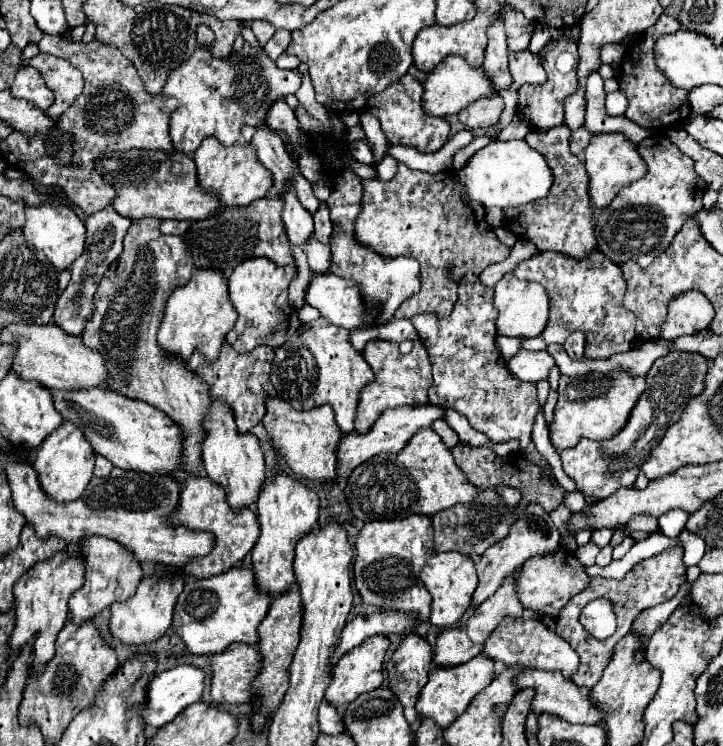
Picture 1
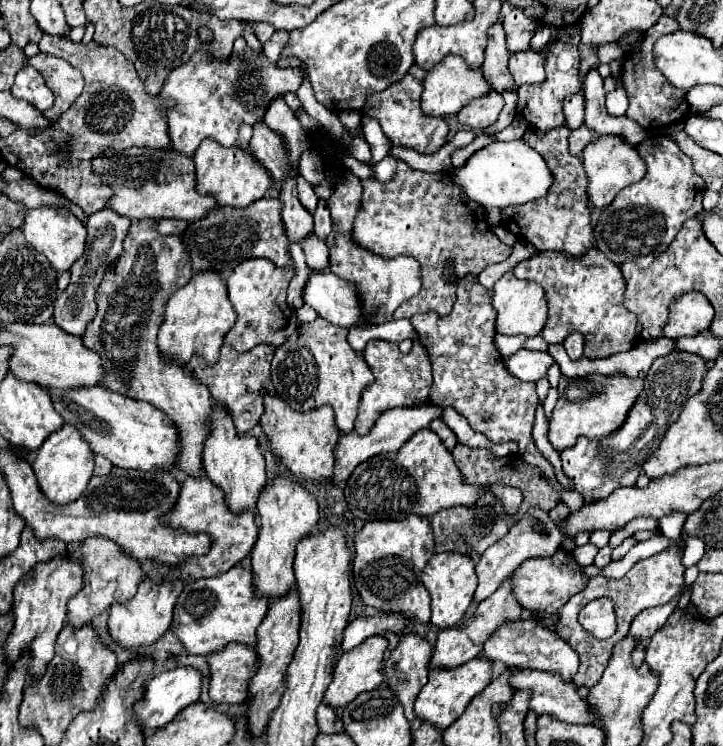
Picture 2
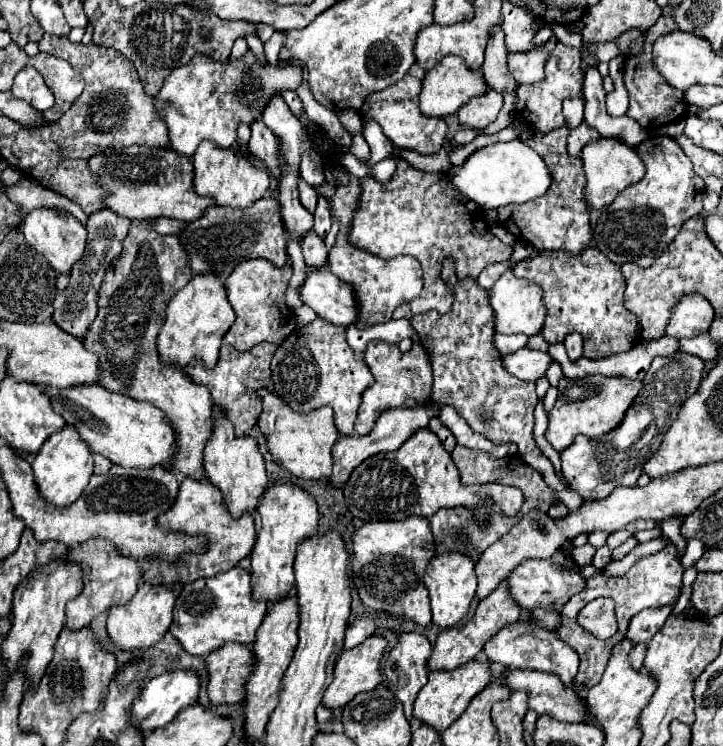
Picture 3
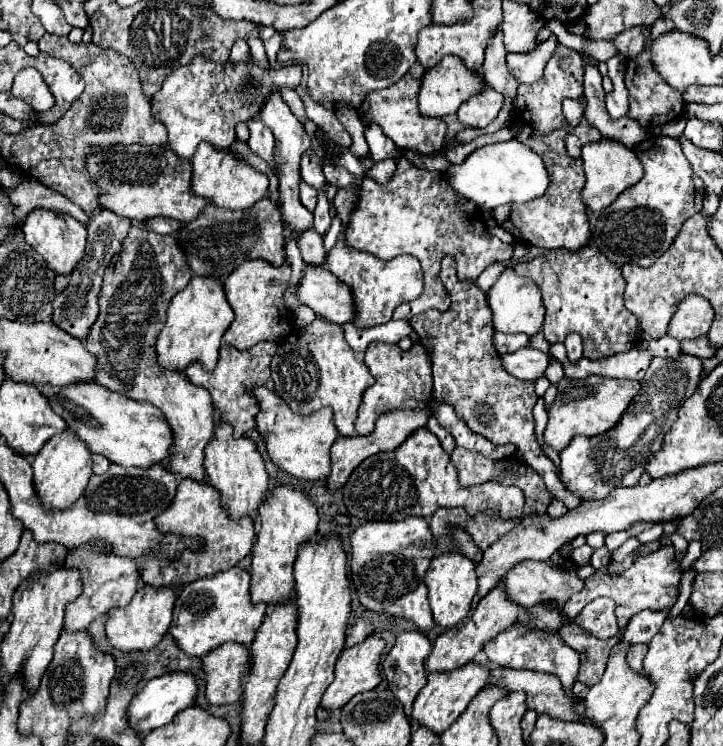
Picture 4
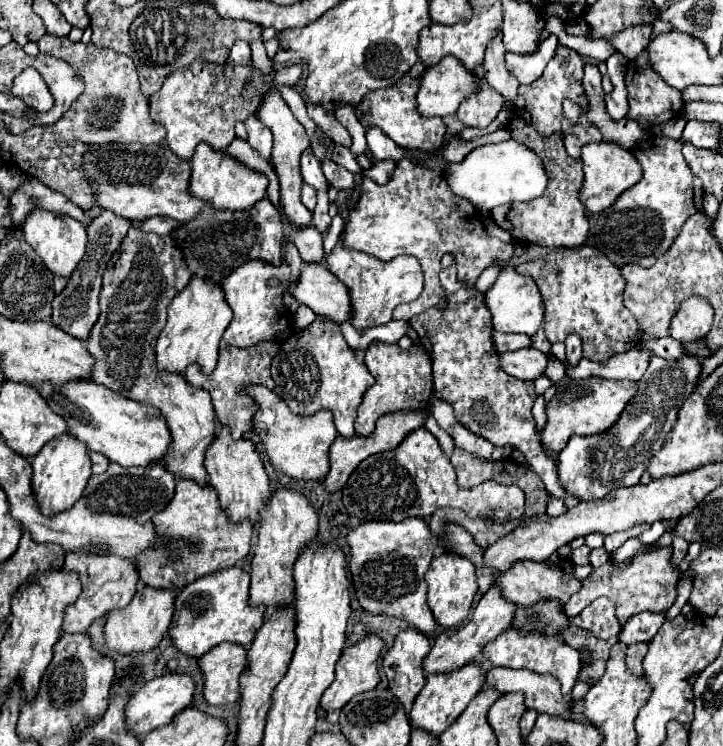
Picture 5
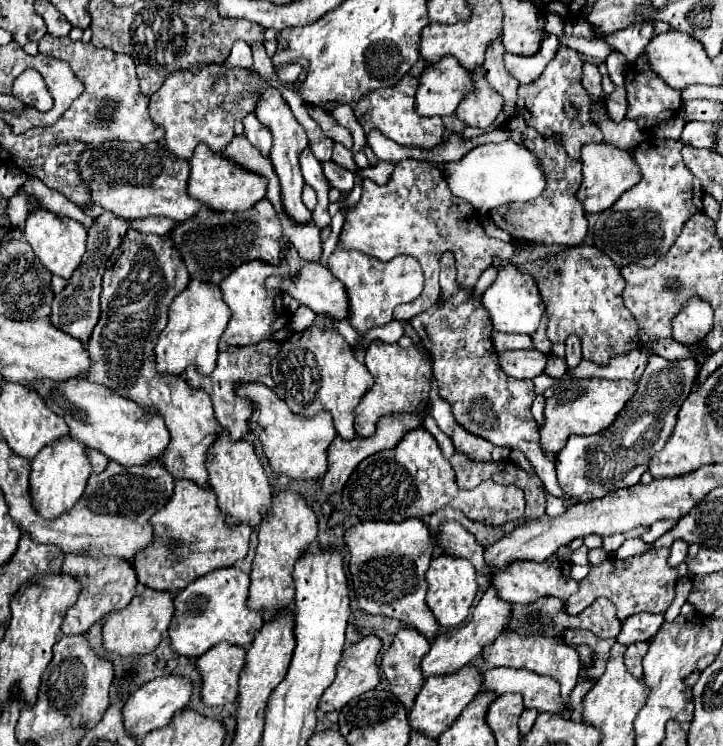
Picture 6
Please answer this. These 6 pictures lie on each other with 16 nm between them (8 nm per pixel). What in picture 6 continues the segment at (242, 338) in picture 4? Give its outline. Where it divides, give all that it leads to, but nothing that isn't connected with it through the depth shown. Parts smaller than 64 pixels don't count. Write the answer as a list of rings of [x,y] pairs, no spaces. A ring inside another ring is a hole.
[[[250,260],[222,280],[220,290],[224,294],[224,302],[232,310],[232,320],[222,334],[224,344],[244,348],[262,340],[272,340],[278,330],[288,328],[290,312],[282,304],[282,292],[272,292],[270,288],[264,288],[264,280],[268,276],[284,276],[284,272],[288,272],[288,266],[272,266],[260,260]]]

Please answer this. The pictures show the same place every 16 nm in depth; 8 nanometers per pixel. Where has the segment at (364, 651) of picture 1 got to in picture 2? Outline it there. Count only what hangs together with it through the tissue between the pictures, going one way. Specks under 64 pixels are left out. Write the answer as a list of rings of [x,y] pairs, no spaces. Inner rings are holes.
[[[370,636],[360,646],[352,648],[350,652],[344,652],[334,666],[334,672],[332,672],[334,680],[330,682],[324,694],[324,702],[338,708],[352,702],[358,694],[378,688],[382,684],[382,660],[384,660],[386,648],[388,648],[388,640],[384,636]]]

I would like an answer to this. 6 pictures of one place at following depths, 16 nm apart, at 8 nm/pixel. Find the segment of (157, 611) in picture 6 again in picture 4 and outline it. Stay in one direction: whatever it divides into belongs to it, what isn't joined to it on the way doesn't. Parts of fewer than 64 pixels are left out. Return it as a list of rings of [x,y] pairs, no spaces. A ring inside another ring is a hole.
[[[140,584],[136,596],[124,608],[112,608],[112,612],[108,612],[106,634],[108,634],[110,646],[118,648],[120,652],[148,650],[148,648],[156,646],[172,622],[172,610],[174,610],[178,592],[180,592],[180,586],[152,588],[150,584]]]

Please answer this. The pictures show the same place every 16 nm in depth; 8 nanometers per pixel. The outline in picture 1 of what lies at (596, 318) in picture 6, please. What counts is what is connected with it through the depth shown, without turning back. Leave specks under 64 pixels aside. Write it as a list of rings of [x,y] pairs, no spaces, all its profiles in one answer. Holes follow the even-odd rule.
[[[594,250],[584,260],[574,260],[560,252],[538,252],[520,262],[514,268],[514,276],[542,284],[548,290],[548,296],[552,296],[548,328],[542,332],[546,344],[564,344],[566,336],[580,330],[586,334],[586,358],[610,358],[612,354],[632,348],[636,340],[636,316],[622,304],[626,282],[620,266],[602,252]]]

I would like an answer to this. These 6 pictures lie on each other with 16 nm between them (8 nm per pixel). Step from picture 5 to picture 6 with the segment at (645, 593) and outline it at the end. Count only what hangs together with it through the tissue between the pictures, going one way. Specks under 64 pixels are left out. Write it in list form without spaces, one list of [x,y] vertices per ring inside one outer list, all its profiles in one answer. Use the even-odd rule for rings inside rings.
[[[658,548],[642,556],[628,558],[624,562],[608,560],[602,566],[592,566],[592,572],[580,582],[580,590],[568,598],[565,611],[570,615],[577,615],[596,598],[606,596],[616,604],[616,616],[620,622],[626,622],[628,616],[634,616],[640,612],[662,614],[674,600],[674,588],[678,580],[676,570],[668,566],[668,554],[670,554],[670,548]]]

